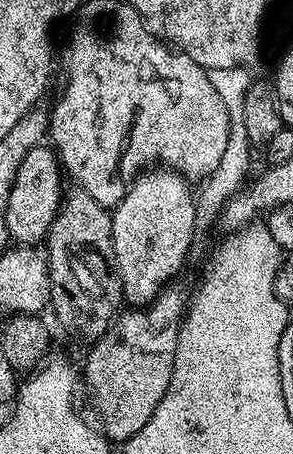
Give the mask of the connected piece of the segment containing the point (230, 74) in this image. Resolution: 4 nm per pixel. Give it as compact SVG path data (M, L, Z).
M245 66L209 71L212 88L216 88L220 100L224 100L224 108L228 108L230 135L228 136L228 148L224 148L224 160L220 160L220 168L216 168L216 172L212 172L212 176L201 183L202 191L199 189L196 194L198 222L202 224L212 221L213 218L215 221L221 215L226 202L243 189L248 182L246 173L250 170L252 143L248 136L248 128L244 128L244 96L248 94L252 85L250 72Z

